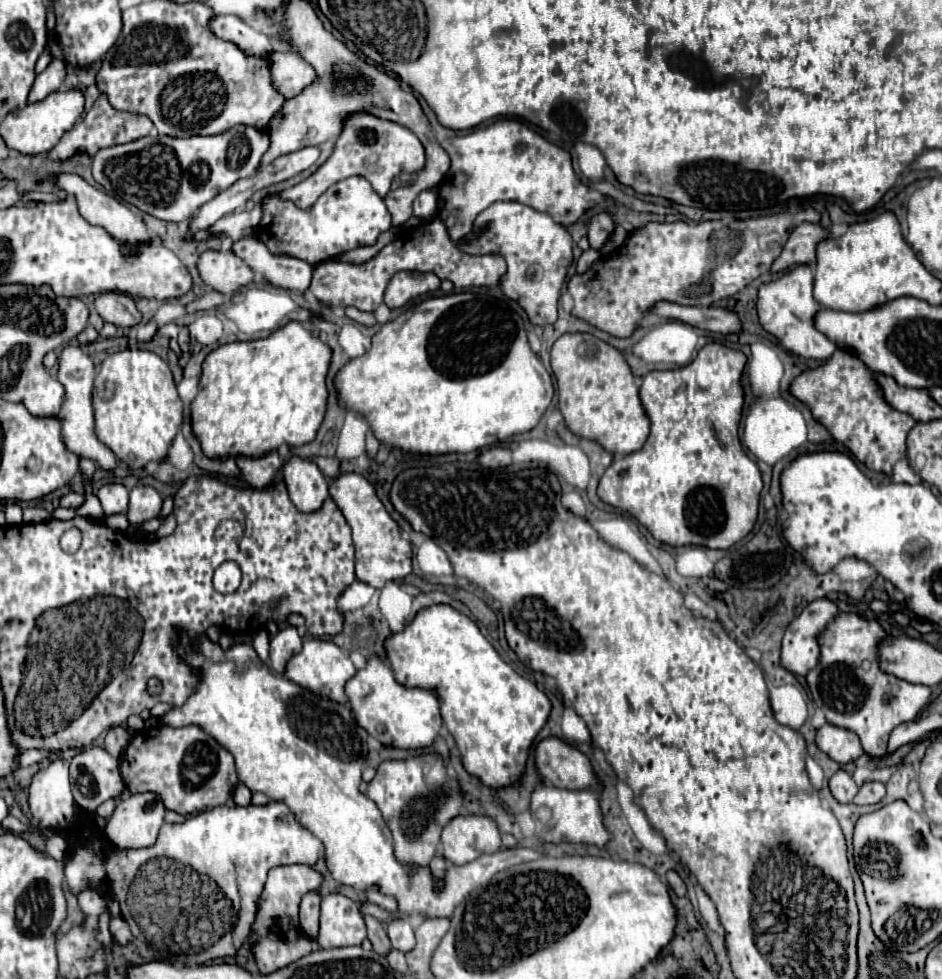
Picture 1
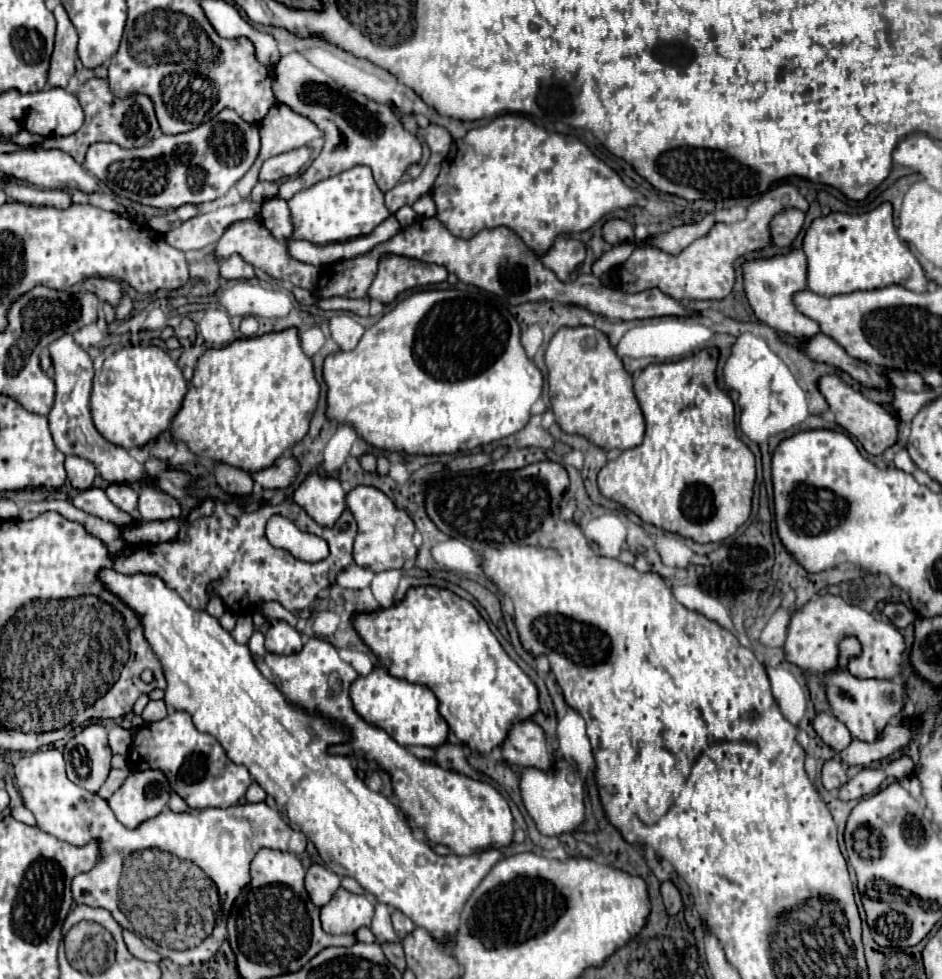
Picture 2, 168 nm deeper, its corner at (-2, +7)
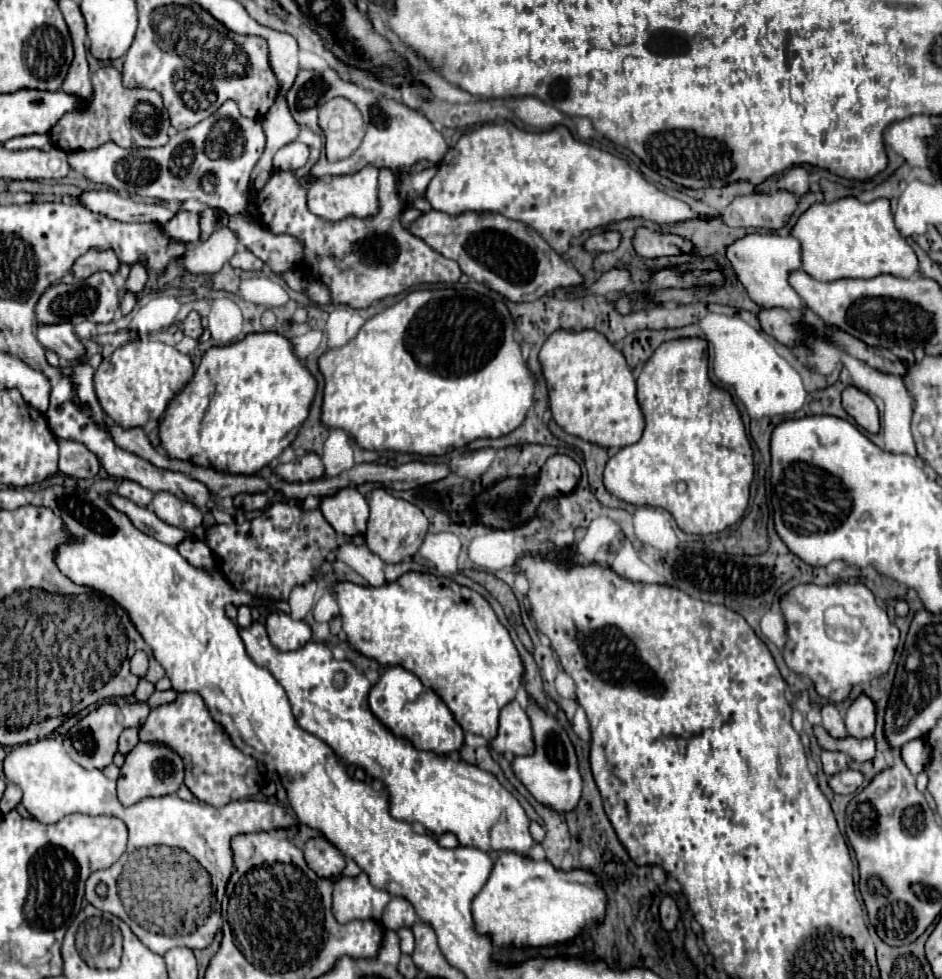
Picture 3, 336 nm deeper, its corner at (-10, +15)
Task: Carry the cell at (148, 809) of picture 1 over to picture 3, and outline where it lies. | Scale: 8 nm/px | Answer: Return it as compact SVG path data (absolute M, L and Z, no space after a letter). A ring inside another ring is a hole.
M138 742L136 748L126 756L124 766L120 768L118 800L124 806L132 806L148 796L168 796L180 788L182 780L184 780L184 764L182 764L182 758L178 754L174 754L166 746Z

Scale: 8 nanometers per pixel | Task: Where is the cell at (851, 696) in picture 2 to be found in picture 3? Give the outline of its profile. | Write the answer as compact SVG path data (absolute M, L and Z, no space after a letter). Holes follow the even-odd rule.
M860 694L846 712L846 728L854 738L868 738L876 728L876 702L868 694Z

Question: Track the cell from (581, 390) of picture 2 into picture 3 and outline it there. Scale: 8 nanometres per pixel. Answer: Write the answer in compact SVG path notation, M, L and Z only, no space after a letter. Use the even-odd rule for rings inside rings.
M556 330L540 350L540 364L548 382L550 410L556 424L604 448L624 448L640 440L644 416L636 398L636 380L624 354L596 330Z

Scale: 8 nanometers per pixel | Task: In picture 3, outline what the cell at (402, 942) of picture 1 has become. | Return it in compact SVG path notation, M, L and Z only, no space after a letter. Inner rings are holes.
M392 898L382 914L382 924L388 930L398 930L402 926L412 926L416 922L416 912L406 898Z

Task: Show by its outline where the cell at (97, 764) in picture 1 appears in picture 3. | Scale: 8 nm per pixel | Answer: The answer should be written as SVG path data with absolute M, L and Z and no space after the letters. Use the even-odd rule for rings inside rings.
M136 702L136 704L102 704L96 710L92 710L86 718L82 718L76 726L72 726L66 736L64 736L64 748L70 754L70 758L80 764L82 768L98 768L104 770L106 766L112 764L114 754L118 752L118 736L124 728L130 726L142 726L150 708L146 702Z

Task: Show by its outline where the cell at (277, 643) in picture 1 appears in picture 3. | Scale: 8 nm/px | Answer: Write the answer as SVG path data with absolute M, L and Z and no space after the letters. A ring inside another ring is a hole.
M272 612L266 620L270 642L278 650L298 650L310 642L310 626L304 620L294 620L284 612Z

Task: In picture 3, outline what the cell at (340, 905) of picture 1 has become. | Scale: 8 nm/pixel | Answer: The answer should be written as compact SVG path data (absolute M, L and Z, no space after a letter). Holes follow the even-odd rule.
M364 872L356 878L338 878L334 882L332 898L332 912L340 924L348 924L352 920L380 920L390 902L390 894L376 890Z

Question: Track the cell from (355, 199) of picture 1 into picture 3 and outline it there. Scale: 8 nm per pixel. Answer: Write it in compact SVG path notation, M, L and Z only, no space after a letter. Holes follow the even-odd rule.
M364 166L360 172L348 176L330 176L330 178L316 180L308 190L308 208L312 214L328 222L340 222L348 216L356 216L356 218L376 216L376 212L380 212L378 168Z

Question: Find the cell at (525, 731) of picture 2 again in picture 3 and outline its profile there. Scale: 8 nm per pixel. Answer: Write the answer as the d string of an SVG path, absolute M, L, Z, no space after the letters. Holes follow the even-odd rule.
M516 700L502 708L498 736L490 742L490 746L500 754L512 752L514 756L524 756L534 752L532 724L528 720L526 710L522 710Z

